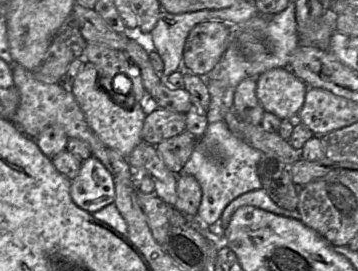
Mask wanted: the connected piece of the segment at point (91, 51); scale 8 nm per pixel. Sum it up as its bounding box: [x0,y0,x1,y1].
[83,43,147,103]

